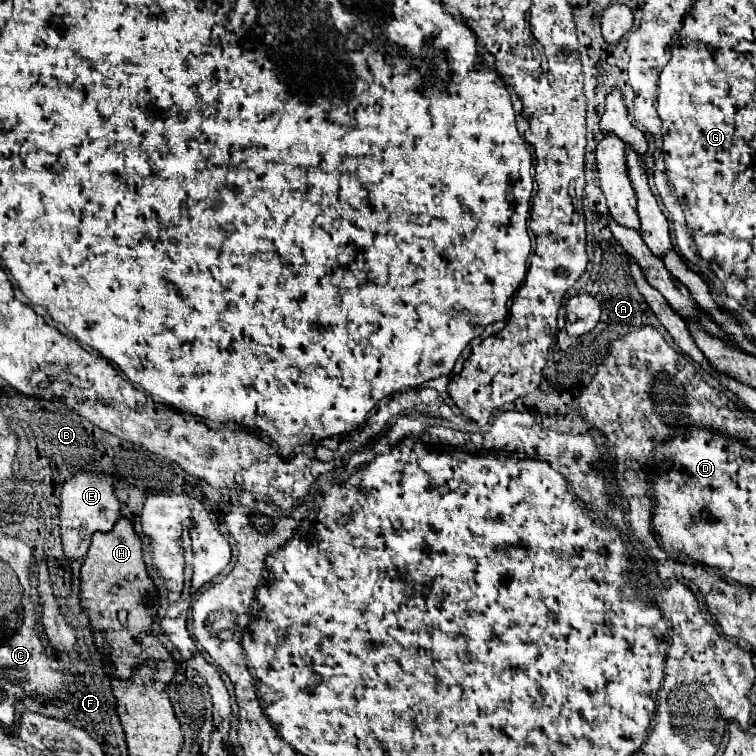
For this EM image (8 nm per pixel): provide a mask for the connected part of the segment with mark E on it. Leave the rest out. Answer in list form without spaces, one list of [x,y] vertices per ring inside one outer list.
[[[78,472],[62,488],[62,506],[60,506],[60,532],[64,554],[70,560],[86,556],[90,538],[94,532],[110,532],[120,518],[120,500],[116,498],[112,478],[96,472]]]

